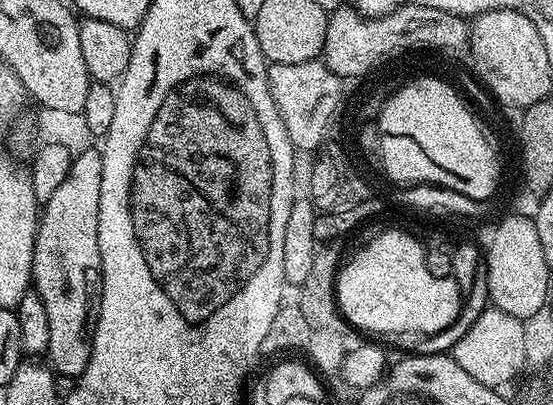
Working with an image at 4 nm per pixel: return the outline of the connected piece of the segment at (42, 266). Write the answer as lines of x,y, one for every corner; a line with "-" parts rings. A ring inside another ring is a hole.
99,149
77,153
69,166
66,180
55,189
53,196
42,206
38,214
32,257
32,286
38,292
38,296
42,296
42,305
45,306
50,319
50,344
46,358
51,369
61,379
75,380
82,372
86,372
86,364
90,364
94,328
100,311
100,293
104,279
104,275
100,273
98,248
98,200
102,196
100,155

